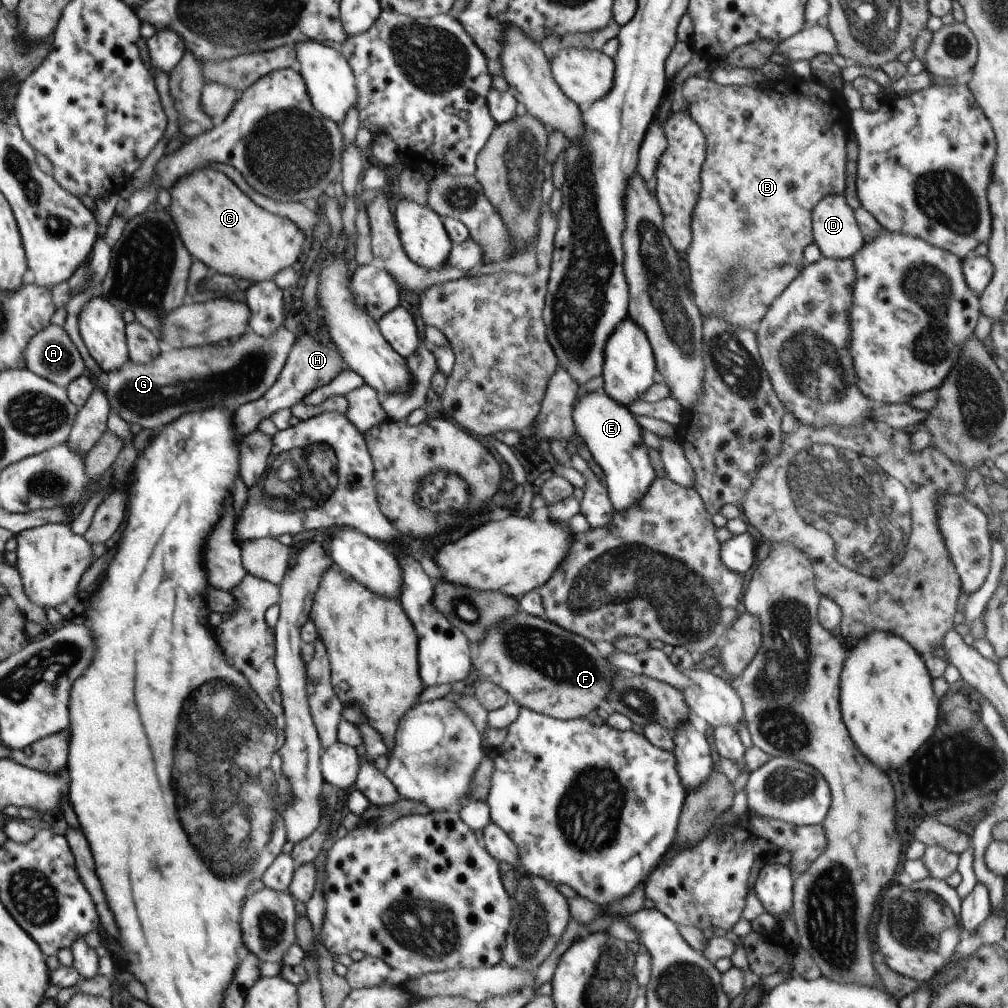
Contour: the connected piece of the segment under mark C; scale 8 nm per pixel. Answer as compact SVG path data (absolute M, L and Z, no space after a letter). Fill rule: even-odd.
M212 168L194 172L172 188L170 214L186 250L196 260L220 274L244 278L250 285L293 267L304 244L305 233L296 223L254 204L234 182Z

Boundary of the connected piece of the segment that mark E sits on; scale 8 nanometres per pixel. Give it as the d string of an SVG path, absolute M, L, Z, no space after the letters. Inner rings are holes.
M586 392L573 407L573 421L576 434L588 446L593 460L606 476L606 488L615 512L626 512L648 492L650 484L657 477L648 447L642 441L642 427L628 407L614 402L606 392Z

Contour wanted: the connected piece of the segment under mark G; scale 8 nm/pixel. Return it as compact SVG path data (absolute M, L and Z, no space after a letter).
M284 325L272 336L266 337L248 330L240 340L228 342L226 346L216 344L204 348L170 350L162 352L148 364L134 364L130 361L104 377L109 405L127 423L152 430L172 422L184 412L202 410L206 406L234 406L236 410L243 404L260 400L274 386L297 335L298 332L291 332Z

